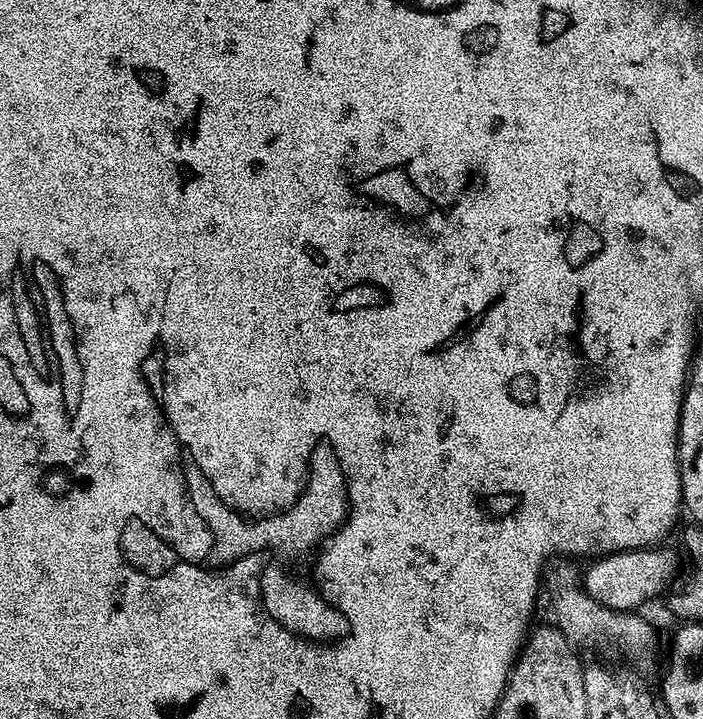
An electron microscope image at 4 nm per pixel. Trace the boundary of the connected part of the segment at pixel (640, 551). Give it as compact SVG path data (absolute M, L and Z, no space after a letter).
M653 546L651 548L634 548L631 552L609 552L607 556L593 559L588 569L582 572L582 587L602 606L613 608L615 612L632 612L640 610L647 596L656 596L659 592L669 591L668 583L681 571L680 560L665 546Z

